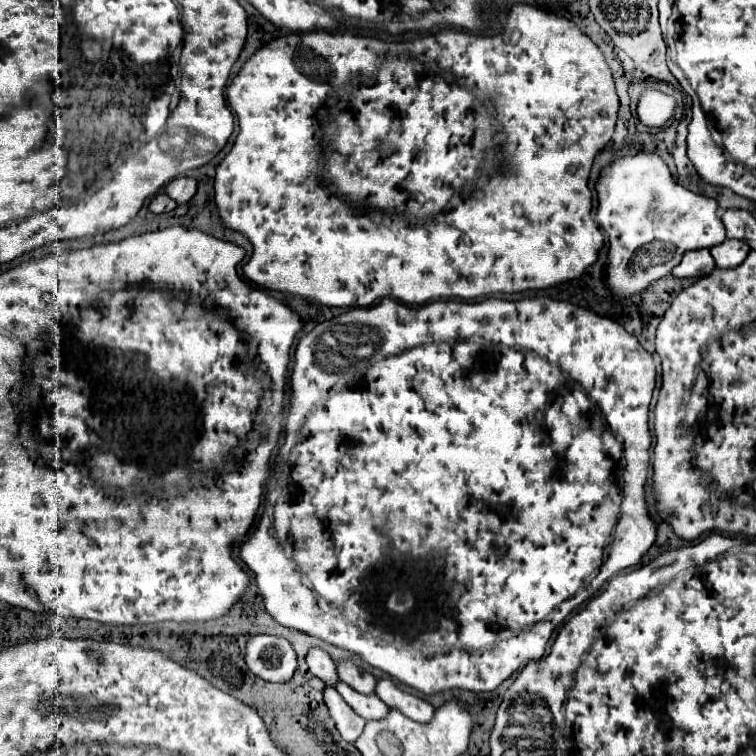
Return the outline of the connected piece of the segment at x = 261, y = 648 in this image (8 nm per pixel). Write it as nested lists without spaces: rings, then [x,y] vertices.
[[[257,634],[247,640],[245,664],[267,682],[287,682],[295,668],[297,656],[289,640],[273,634]]]

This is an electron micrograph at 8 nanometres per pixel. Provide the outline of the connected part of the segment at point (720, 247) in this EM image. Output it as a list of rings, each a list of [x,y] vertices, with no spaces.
[[[725,240],[711,248],[711,256],[717,262],[717,268],[735,268],[749,254],[749,246],[743,240]]]

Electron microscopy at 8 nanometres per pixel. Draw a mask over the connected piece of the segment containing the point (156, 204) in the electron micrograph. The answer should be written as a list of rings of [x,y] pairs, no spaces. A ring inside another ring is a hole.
[[[161,192],[161,194],[157,194],[157,196],[151,200],[149,210],[155,212],[155,214],[161,214],[161,212],[171,212],[175,206],[177,206],[177,202],[171,200],[165,192]]]

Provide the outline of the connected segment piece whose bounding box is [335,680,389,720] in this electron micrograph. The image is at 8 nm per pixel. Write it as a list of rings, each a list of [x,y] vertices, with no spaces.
[[[337,682],[335,690],[343,696],[343,700],[355,710],[359,712],[359,716],[363,716],[365,720],[379,720],[383,716],[387,716],[389,708],[387,704],[383,704],[383,700],[377,694],[361,694],[355,692],[351,686],[347,686],[345,682]]]

